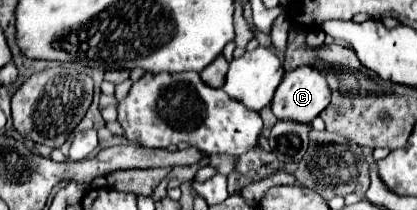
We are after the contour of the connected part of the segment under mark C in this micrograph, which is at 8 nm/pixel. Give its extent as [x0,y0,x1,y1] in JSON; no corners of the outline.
[271,67,331,123]

